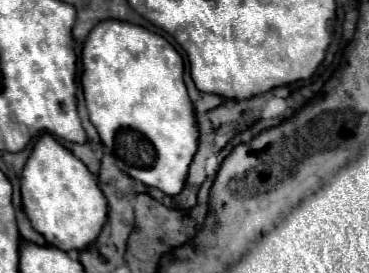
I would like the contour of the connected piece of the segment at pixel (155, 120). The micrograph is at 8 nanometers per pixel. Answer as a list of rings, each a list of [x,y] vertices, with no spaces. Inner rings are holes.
[[[105,19],[91,29],[83,45],[81,63],[81,83],[91,123],[95,125],[103,145],[117,159],[117,167],[145,185],[157,187],[167,195],[177,195],[183,189],[187,167],[197,151],[197,123],[183,83],[183,59],[177,49],[165,37],[151,33],[145,27]]]

